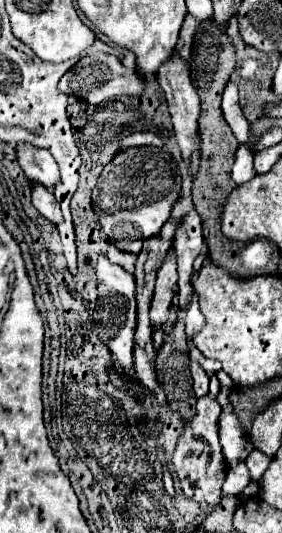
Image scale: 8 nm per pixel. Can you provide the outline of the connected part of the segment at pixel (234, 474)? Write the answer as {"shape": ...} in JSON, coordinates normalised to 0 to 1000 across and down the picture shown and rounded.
{"shape":[[[855,867],[840,874],[819,874],[805,882],[805,897],[798,897],[787,912],[787,929],[844,931],[869,912],[883,912],[883,904],[890,904],[890,893],[883,893],[883,882],[876,882],[869,867]]]}

